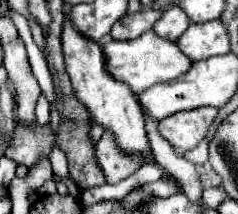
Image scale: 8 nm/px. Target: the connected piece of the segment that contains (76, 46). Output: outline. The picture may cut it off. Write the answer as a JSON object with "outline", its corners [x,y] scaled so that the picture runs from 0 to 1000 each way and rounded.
{"outline":[[[273,93],[265,112],[256,206],[265,206],[273,336],[290,346],[315,458],[366,505],[382,579],[416,579],[433,589],[433,607],[466,617],[483,673],[517,710],[534,720],[584,710],[584,729],[601,729],[626,766],[660,766],[626,682],[618,617],[609,617],[592,495],[576,495],[576,458],[550,421],[525,421],[508,383],[475,383],[475,364],[441,346],[441,290],[424,290],[424,215],[408,196],[374,196],[366,178],[340,178],[340,159],[324,159],[324,140],[290,121],[290,93]]]}

